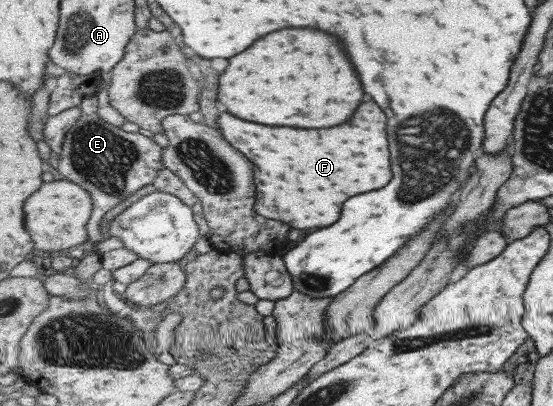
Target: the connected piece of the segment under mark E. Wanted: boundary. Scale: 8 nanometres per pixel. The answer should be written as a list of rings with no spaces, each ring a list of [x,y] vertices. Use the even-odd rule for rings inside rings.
[[[98,98],[82,102],[82,115],[66,135],[63,152],[59,154],[57,170],[68,180],[86,186],[96,208],[89,220],[89,240],[92,244],[103,242],[102,220],[120,202],[130,198],[140,188],[152,184],[160,170],[164,170],[163,148],[152,138],[139,133],[126,132],[100,118]]]

